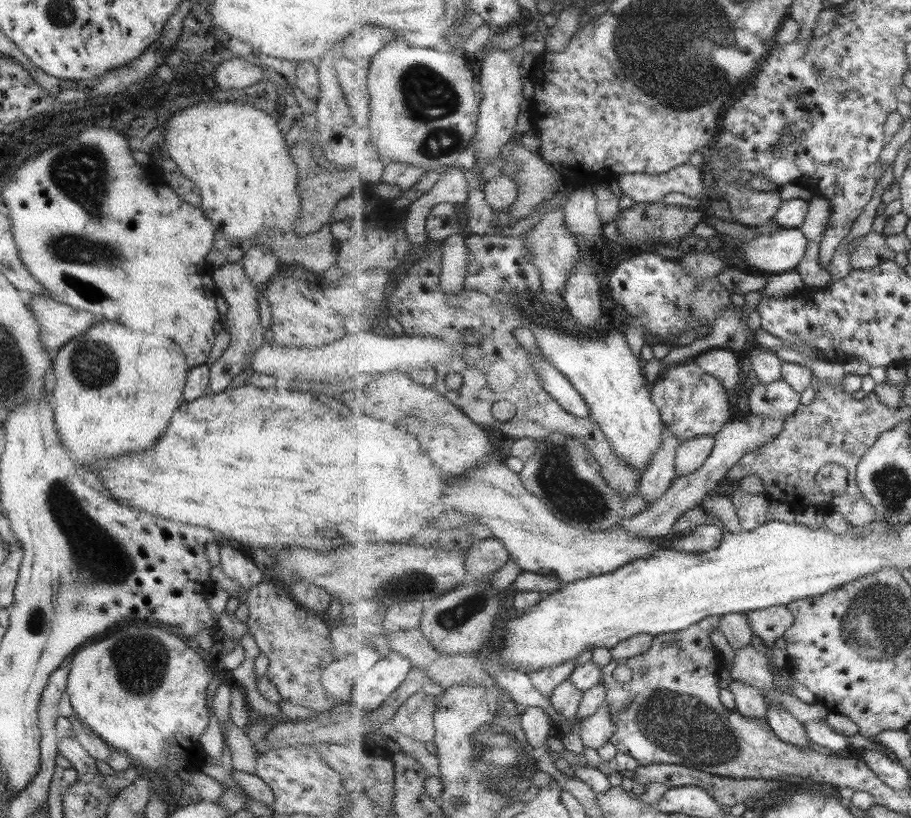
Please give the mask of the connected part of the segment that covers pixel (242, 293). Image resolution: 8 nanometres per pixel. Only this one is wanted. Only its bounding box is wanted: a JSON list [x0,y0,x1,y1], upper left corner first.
[209,262,266,393]

